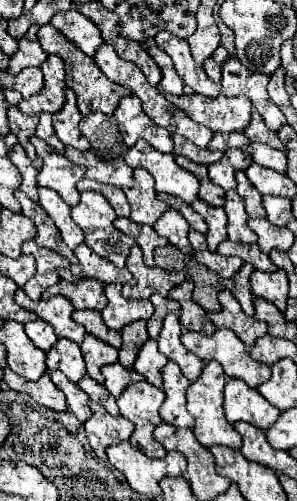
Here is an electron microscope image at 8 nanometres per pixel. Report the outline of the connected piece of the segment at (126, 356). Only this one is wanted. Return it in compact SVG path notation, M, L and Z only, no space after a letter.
M141 319L141 321L135 321L127 327L123 327L121 337L123 337L123 345L119 349L119 363L125 369L133 369L133 363L135 363L135 357L137 357L141 345L149 339L147 329L145 329L145 321Z

